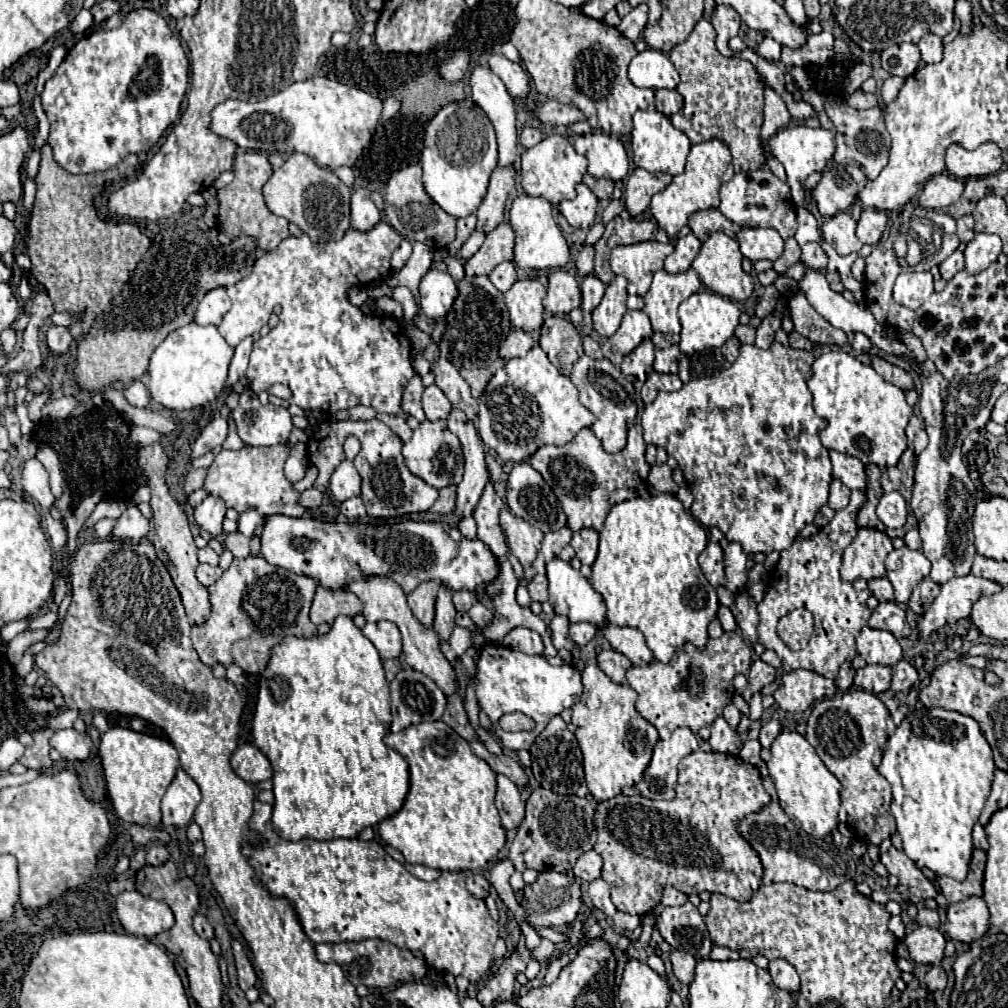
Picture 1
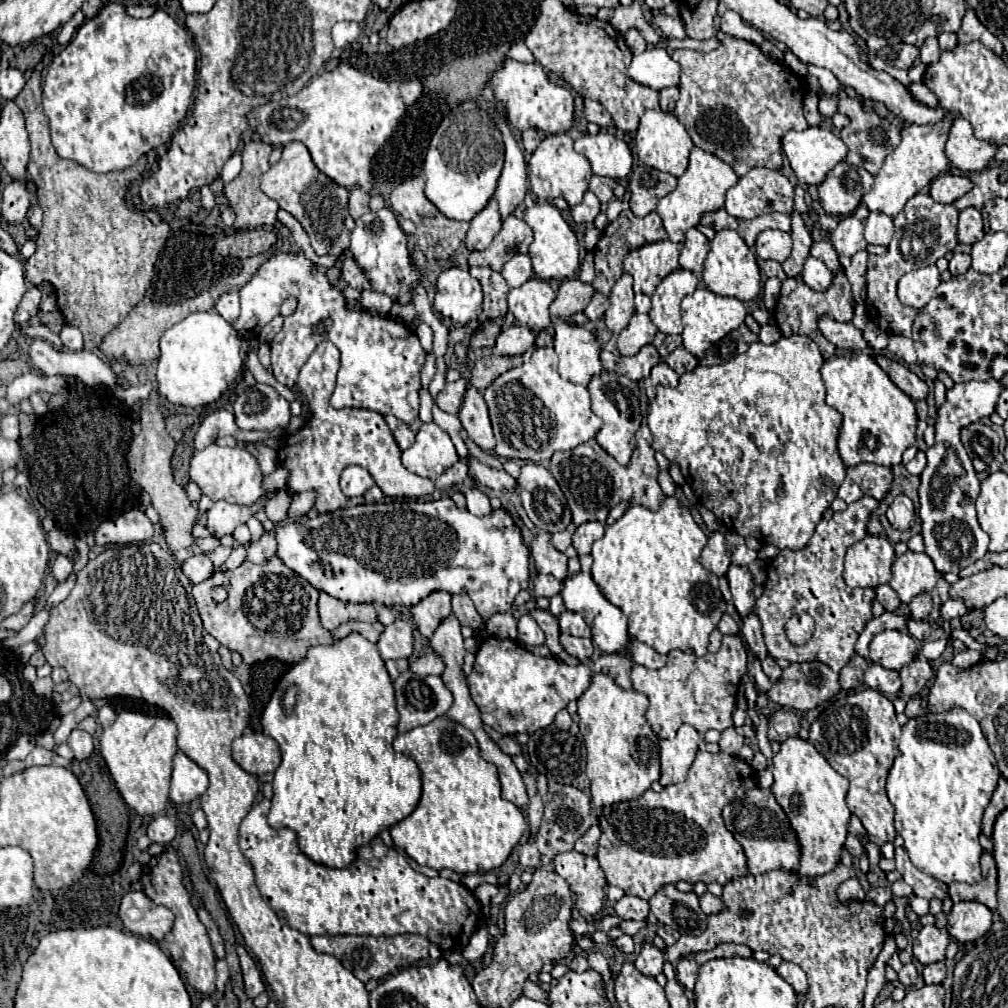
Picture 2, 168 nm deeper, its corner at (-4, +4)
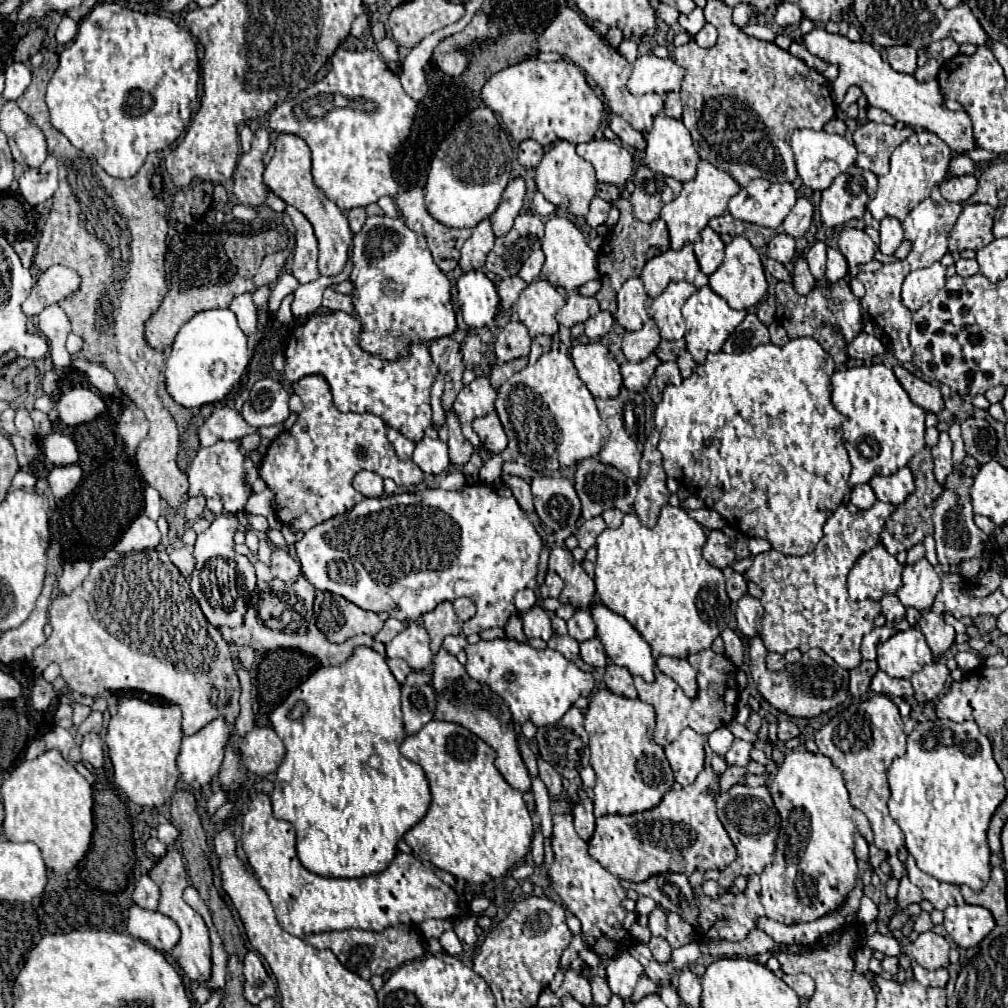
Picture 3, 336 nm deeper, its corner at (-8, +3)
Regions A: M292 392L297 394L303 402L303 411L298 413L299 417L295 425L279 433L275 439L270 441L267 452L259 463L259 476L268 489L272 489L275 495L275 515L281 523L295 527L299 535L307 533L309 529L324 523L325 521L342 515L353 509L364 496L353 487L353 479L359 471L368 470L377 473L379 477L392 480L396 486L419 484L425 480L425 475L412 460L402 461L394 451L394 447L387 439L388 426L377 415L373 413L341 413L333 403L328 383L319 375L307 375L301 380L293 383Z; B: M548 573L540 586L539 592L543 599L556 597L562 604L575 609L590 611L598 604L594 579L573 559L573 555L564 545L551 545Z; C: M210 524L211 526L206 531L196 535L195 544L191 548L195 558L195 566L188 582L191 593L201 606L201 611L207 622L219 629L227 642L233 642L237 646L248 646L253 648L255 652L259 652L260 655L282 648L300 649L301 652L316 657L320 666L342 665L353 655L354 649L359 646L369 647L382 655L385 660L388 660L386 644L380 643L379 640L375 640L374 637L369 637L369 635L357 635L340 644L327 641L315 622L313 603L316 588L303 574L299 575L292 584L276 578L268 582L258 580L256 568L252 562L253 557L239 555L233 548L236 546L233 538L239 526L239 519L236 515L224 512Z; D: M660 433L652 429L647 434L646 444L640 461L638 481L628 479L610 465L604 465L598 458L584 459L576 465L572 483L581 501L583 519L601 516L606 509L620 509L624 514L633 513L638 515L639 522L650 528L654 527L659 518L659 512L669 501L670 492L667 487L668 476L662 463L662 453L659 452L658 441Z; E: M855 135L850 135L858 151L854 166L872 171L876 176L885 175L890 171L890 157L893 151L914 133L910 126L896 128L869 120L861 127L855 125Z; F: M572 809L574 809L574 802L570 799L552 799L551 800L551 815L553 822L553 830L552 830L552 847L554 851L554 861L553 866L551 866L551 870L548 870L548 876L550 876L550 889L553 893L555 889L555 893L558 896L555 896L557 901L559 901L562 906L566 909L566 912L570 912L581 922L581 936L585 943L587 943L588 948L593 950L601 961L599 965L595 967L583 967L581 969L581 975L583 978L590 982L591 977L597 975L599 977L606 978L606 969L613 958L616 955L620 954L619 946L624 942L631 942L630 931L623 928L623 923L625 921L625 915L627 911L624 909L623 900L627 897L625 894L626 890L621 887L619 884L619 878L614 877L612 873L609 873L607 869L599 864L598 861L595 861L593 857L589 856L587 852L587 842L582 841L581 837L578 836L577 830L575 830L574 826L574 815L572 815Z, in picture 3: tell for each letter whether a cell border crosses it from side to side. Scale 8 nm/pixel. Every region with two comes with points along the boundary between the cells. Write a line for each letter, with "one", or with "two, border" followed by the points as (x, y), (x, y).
A: one
B: two, border (549, 570), (552, 570), (563, 582), (559, 597)
C: two, border (258, 580), (256, 588), (249, 598), (242, 623), (233, 627), (222, 627), (219, 629)
D: one
E: one
F: one

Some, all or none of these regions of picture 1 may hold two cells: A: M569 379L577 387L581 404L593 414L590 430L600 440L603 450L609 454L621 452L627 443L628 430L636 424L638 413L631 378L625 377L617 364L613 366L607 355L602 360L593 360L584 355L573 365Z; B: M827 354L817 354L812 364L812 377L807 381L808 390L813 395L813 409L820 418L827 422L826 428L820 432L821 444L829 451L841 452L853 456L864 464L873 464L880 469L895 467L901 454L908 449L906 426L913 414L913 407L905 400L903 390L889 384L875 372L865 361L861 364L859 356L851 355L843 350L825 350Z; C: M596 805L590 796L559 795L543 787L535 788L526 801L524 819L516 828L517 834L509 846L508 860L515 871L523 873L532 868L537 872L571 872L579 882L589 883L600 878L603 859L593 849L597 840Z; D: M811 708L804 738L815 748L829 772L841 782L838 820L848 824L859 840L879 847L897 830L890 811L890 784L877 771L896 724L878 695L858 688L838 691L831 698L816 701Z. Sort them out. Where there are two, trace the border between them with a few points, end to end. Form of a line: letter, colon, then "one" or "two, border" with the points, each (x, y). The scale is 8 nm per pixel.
A: one
B: one
C: two, border (592, 849), (587, 849), (576, 858), (570, 869), (571, 871)
D: one

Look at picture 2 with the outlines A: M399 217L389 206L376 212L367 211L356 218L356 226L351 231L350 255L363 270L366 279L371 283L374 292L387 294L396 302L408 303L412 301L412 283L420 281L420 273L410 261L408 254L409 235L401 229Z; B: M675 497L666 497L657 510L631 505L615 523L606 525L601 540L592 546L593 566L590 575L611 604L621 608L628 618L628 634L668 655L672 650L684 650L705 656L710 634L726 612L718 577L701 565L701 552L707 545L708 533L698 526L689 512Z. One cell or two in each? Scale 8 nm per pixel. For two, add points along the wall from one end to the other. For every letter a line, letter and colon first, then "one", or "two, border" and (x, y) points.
A: one
B: one

